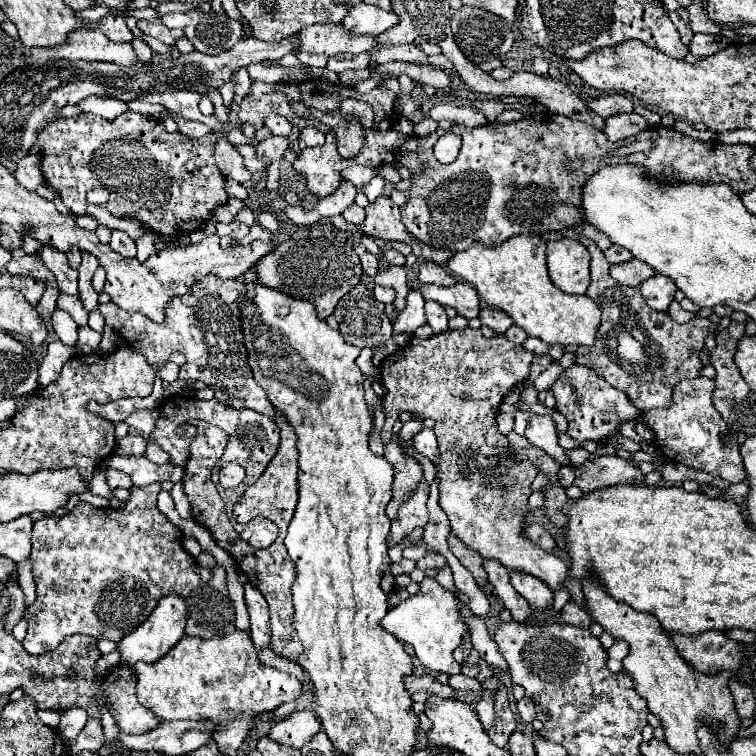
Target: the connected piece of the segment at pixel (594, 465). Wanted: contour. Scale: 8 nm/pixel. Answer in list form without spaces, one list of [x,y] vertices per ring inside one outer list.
[[[598,456],[578,468],[574,484],[584,494],[590,494],[616,484],[642,484],[642,472],[620,456]]]

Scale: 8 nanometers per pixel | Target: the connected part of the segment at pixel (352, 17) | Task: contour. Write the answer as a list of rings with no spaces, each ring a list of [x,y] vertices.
[[[364,2],[354,6],[342,20],[346,32],[356,36],[378,36],[388,28],[392,28],[394,24],[398,24],[398,16],[394,12],[386,12],[380,10],[378,6]]]

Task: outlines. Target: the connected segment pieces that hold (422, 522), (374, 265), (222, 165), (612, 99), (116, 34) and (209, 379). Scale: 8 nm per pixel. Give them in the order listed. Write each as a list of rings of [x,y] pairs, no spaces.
[[[422,480],[416,494],[400,506],[398,510],[398,518],[392,520],[392,534],[390,534],[390,546],[396,544],[396,536],[404,538],[408,536],[414,528],[424,528],[428,524],[428,508],[426,508],[426,500],[428,500],[428,492],[430,486]]]
[[[370,252],[360,254],[360,264],[362,264],[364,274],[368,274],[368,276],[374,276],[376,270],[378,270],[378,260],[376,260],[376,256],[370,254]]]
[[[218,130],[218,142],[216,142],[216,166],[222,170],[222,174],[226,178],[232,178],[240,184],[246,184],[252,174],[248,172],[248,168],[244,166],[244,158],[240,156],[240,152],[236,150],[236,146],[232,146],[222,132]]]
[[[614,92],[614,94],[606,94],[602,98],[596,98],[596,100],[588,100],[588,106],[590,106],[590,110],[598,112],[598,116],[602,116],[602,118],[634,110],[632,98],[622,92]]]
[[[108,14],[104,20],[98,22],[98,28],[114,42],[132,42],[136,36],[128,30],[126,22],[118,14]]]
[[[206,276],[206,280],[194,282],[184,296],[174,296],[166,304],[166,324],[154,324],[148,316],[140,312],[126,312],[114,302],[100,304],[98,310],[106,324],[116,330],[122,342],[136,352],[142,352],[156,370],[162,370],[174,352],[186,356],[186,364],[180,366],[180,380],[202,380],[214,390],[216,400],[234,408],[252,408],[260,414],[274,416],[274,406],[270,404],[264,388],[254,380],[248,366],[248,350],[244,346],[242,334],[242,314],[240,298],[244,284],[238,278],[218,280],[216,276]]]

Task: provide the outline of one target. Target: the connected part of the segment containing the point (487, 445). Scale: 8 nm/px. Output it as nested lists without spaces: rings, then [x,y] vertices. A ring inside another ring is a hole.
[[[466,326],[462,330],[448,330],[442,334],[434,334],[424,340],[412,336],[404,348],[398,348],[394,354],[386,356],[380,364],[380,382],[386,390],[386,394],[382,398],[386,422],[384,422],[380,436],[382,436],[384,444],[388,444],[392,440],[392,424],[394,424],[394,420],[398,420],[400,412],[412,412],[422,418],[432,418],[436,422],[434,432],[436,432],[438,450],[440,450],[438,464],[436,464],[438,482],[440,482],[438,484],[440,486],[440,506],[450,520],[452,532],[468,548],[480,552],[482,558],[496,558],[510,570],[520,570],[520,572],[538,576],[552,590],[558,590],[560,586],[566,584],[566,588],[572,594],[572,600],[582,604],[584,594],[582,594],[580,580],[566,582],[566,578],[568,578],[566,564],[558,556],[548,554],[542,548],[538,548],[538,544],[528,540],[528,536],[524,534],[526,516],[530,512],[530,506],[528,506],[528,496],[532,492],[530,486],[538,474],[538,468],[530,466],[528,460],[522,460],[514,452],[508,438],[504,434],[500,434],[498,422],[496,422],[502,398],[516,384],[520,384],[528,378],[532,358],[534,358],[532,352],[524,350],[522,344],[514,344],[514,342],[506,340],[504,334],[484,338],[480,330],[474,330],[470,326]],[[464,470],[468,472],[468,476],[462,474]]]

